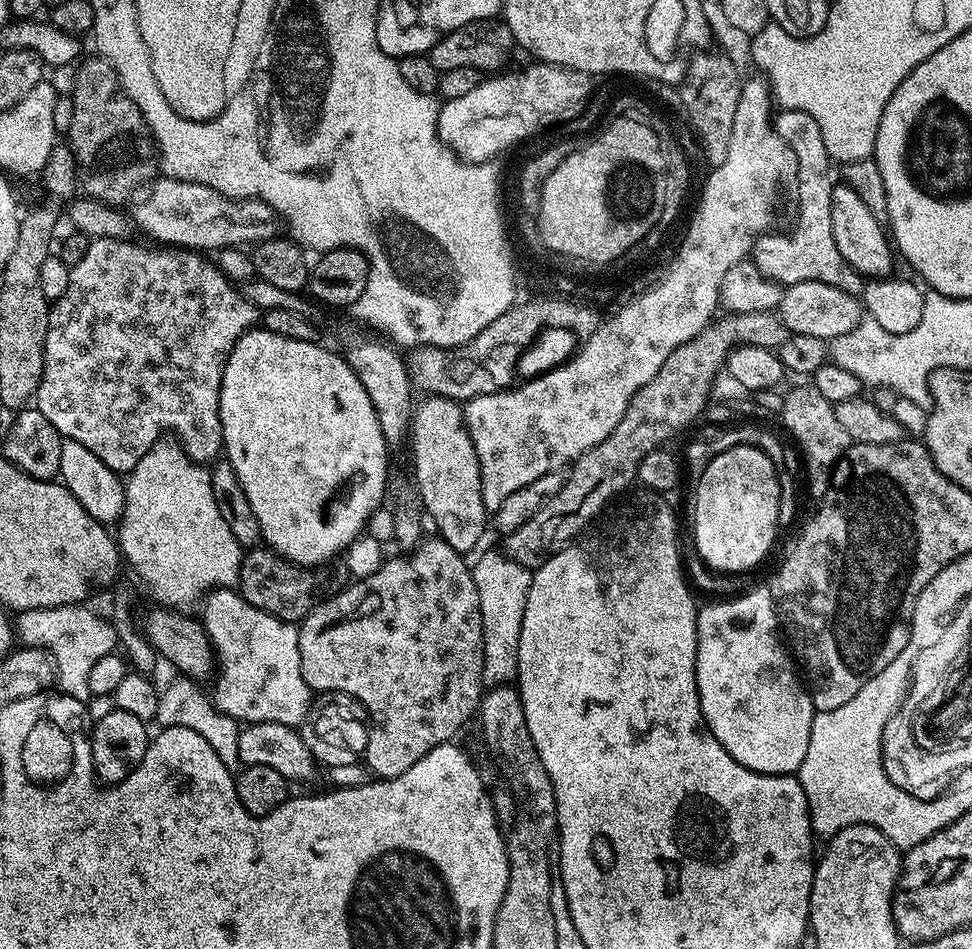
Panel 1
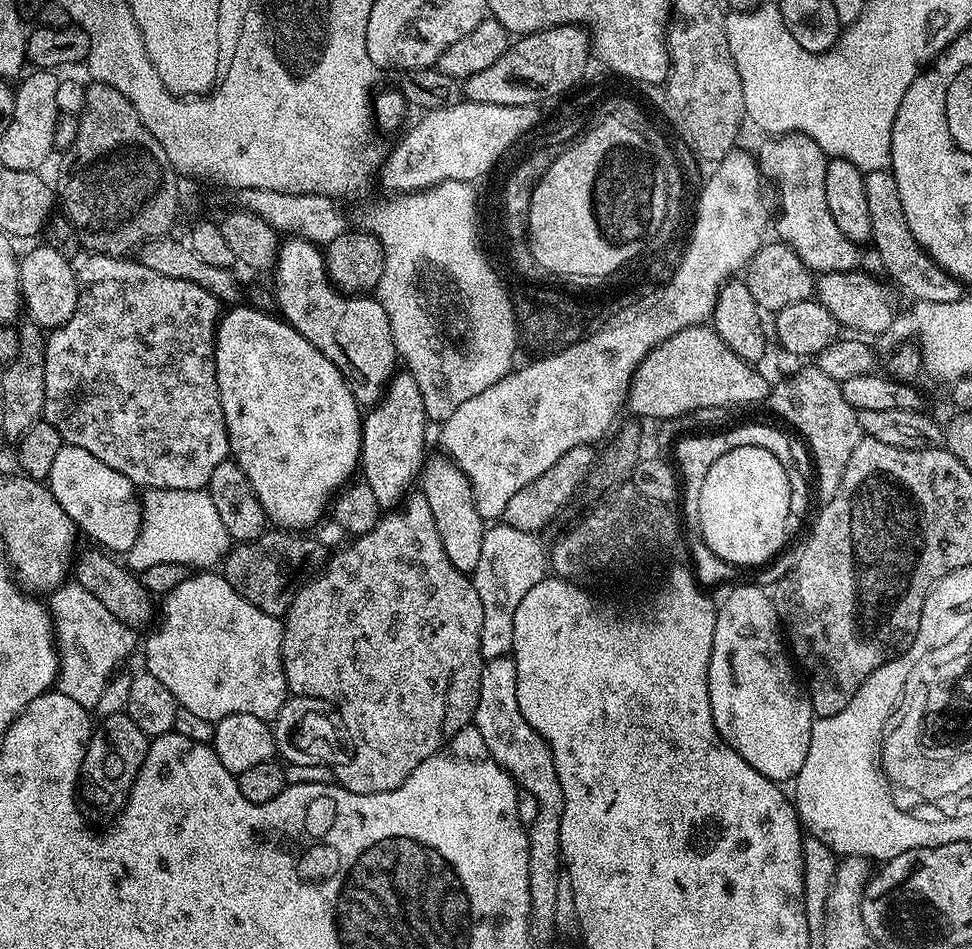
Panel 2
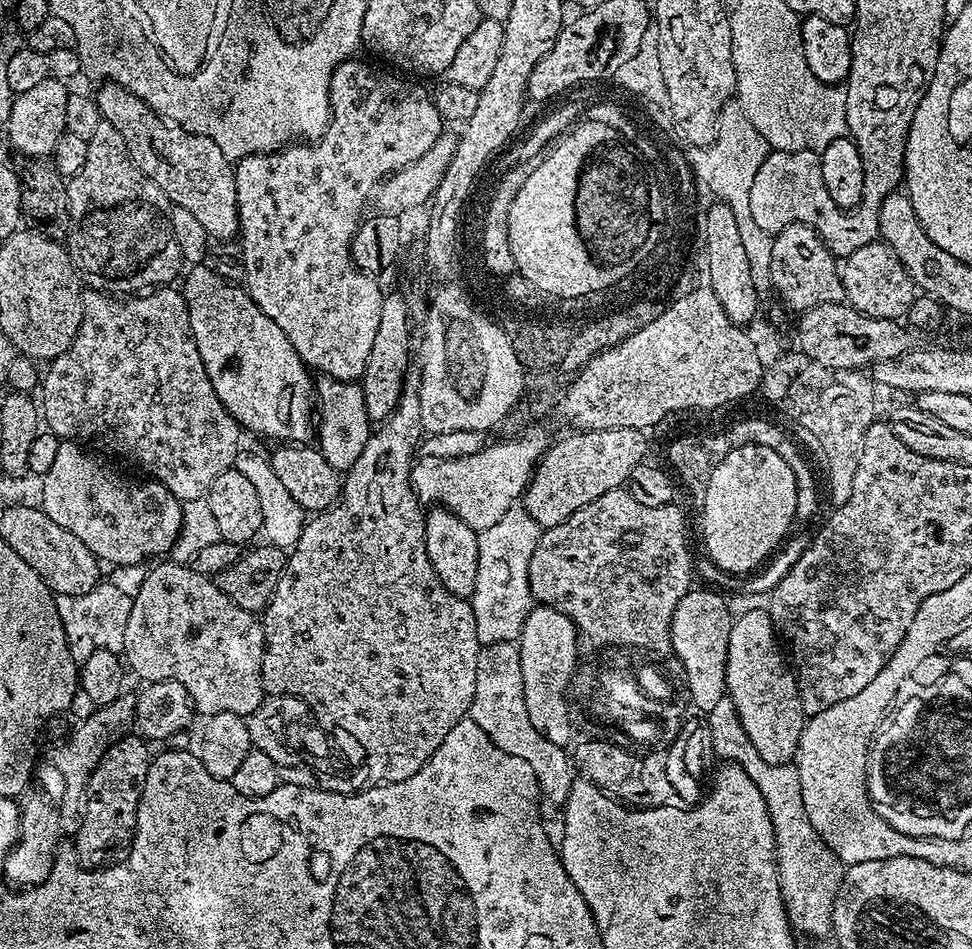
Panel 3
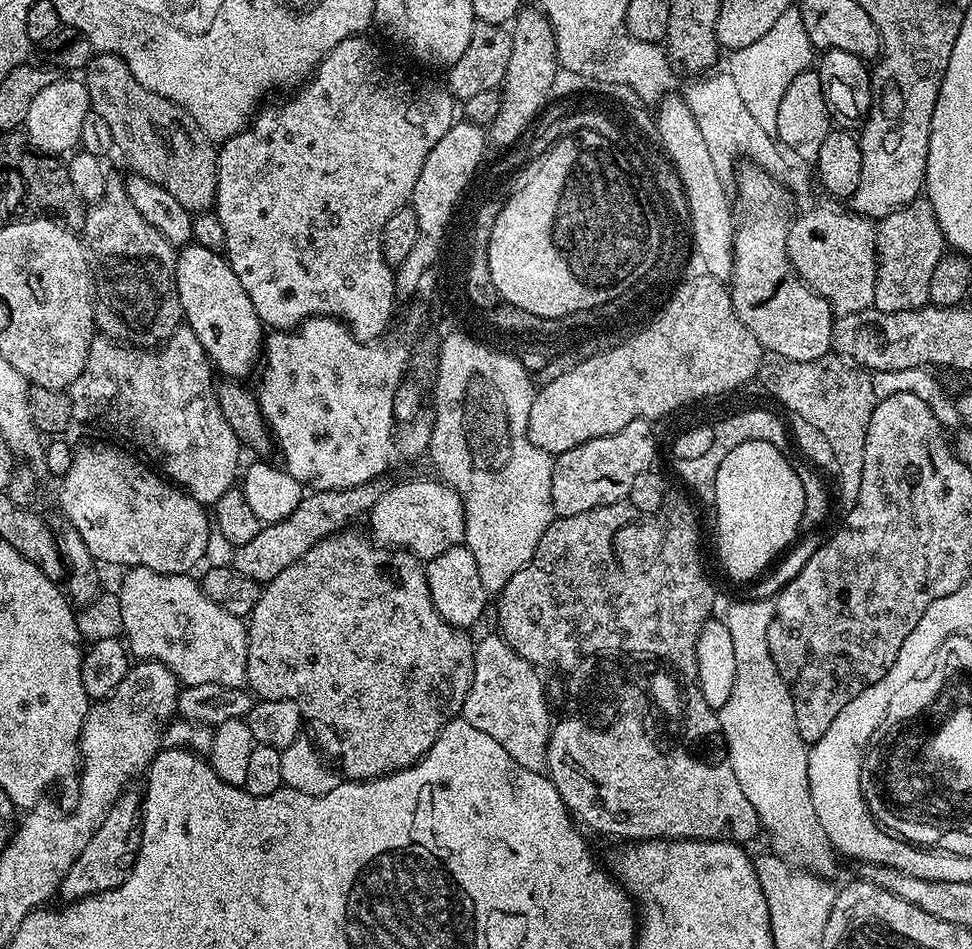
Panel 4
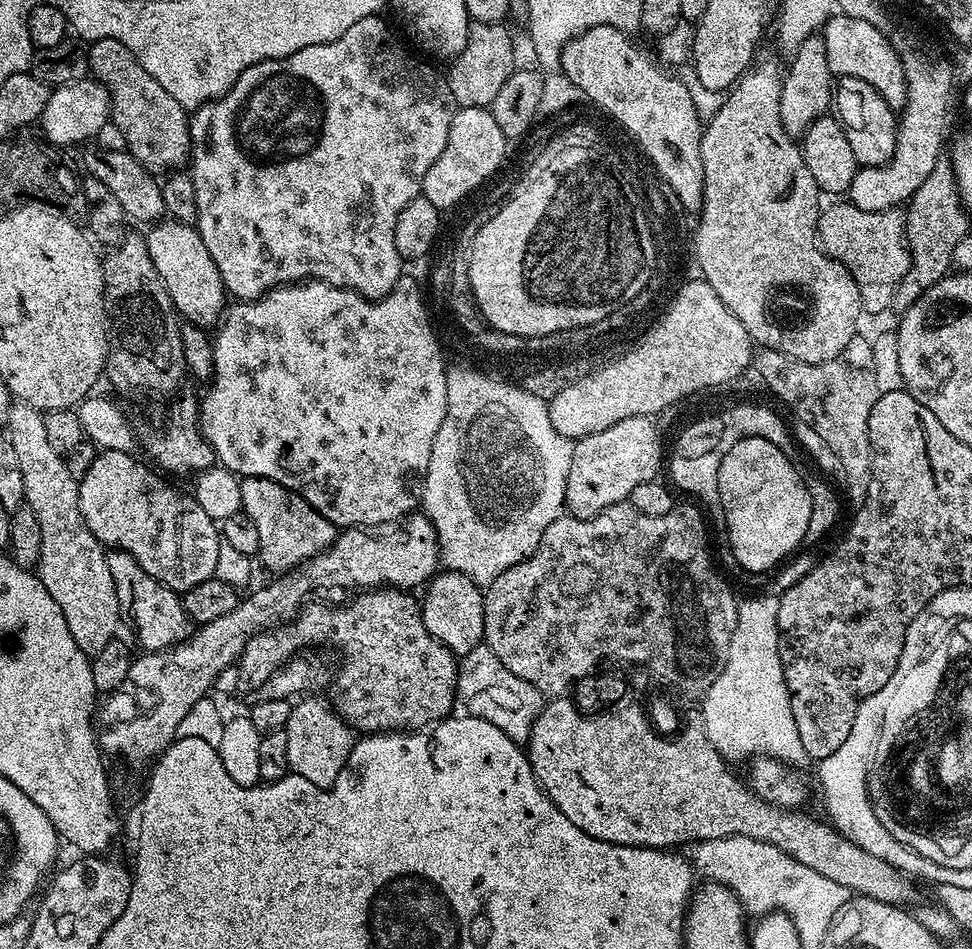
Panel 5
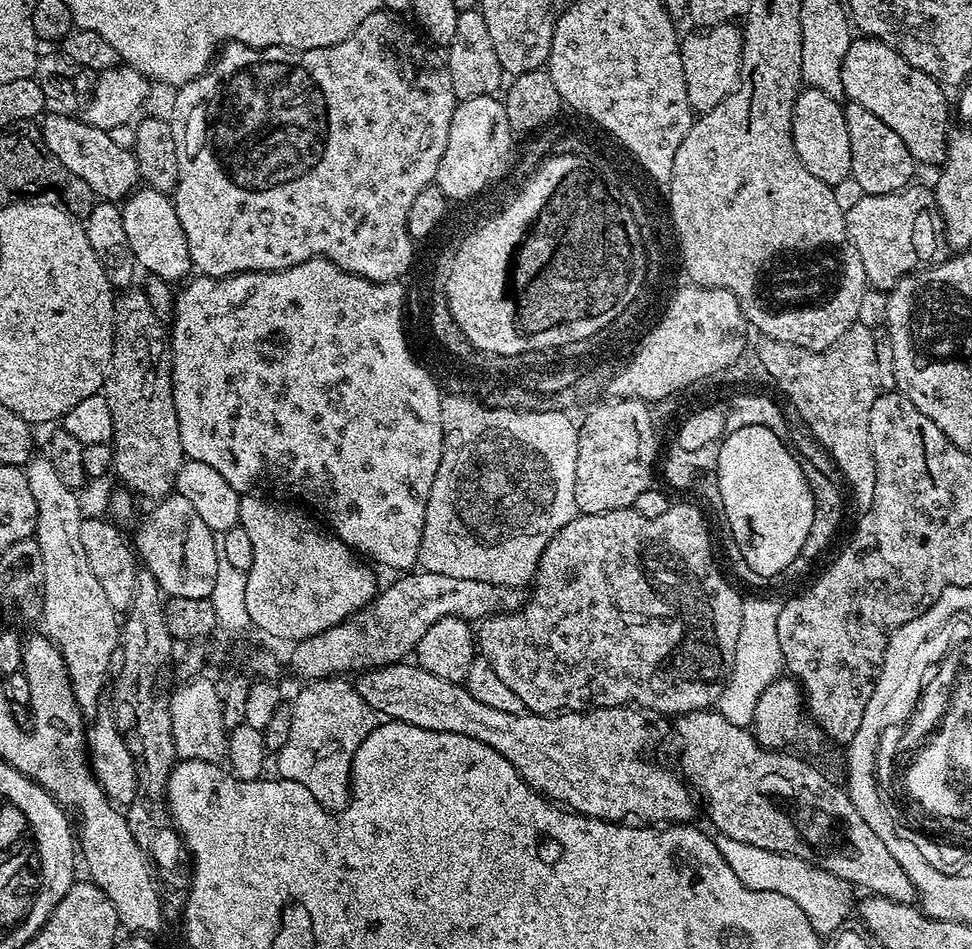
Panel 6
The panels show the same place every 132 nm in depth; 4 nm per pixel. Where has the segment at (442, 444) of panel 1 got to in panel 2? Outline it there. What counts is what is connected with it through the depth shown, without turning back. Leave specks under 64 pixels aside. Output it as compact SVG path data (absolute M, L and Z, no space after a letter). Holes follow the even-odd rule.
M429 455L425 459L418 477L418 488L424 493L426 502L430 502L430 514L434 514L434 526L442 538L442 550L446 550L446 558L454 562L459 572L471 574L476 571L478 558L482 558L486 522L478 514L472 487L464 471L447 455L439 455Z

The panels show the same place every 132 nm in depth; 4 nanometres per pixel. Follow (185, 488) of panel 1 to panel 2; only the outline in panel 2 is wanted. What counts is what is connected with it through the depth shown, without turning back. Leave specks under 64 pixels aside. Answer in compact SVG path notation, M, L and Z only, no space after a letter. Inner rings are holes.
M149 488L142 496L144 517L140 523L140 533L134 546L126 553L126 564L133 573L139 574L147 567L160 562L176 562L191 565L196 570L208 570L219 565L230 551L230 537L222 518L214 507L214 498L206 490L170 490L169 488Z

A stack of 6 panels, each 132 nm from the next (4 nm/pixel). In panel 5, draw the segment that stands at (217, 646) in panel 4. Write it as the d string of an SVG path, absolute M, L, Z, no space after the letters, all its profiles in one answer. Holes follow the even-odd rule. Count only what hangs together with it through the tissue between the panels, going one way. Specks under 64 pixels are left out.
M112 550L107 553L110 578L116 583L116 593L121 609L132 619L132 628L140 639L141 649L168 650L187 641L190 635L188 612L183 599L173 588L168 588L152 576L147 576L138 562L128 552Z

